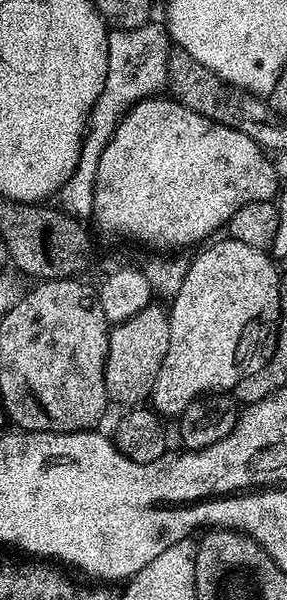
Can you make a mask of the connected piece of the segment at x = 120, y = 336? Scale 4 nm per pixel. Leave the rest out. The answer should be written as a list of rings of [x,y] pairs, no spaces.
[[[159,303],[148,305],[138,315],[113,324],[108,335],[108,358],[104,364],[104,386],[109,402],[136,407],[147,402],[158,379],[166,347],[170,347],[169,310]]]

